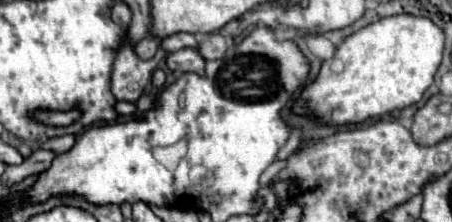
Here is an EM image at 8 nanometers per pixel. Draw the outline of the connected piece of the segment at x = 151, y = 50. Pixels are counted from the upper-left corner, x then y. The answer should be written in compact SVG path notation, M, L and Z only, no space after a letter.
M145 37L143 41L139 41L135 47L135 53L141 57L141 59L153 59L153 55L157 53L159 49L159 41L155 37Z

